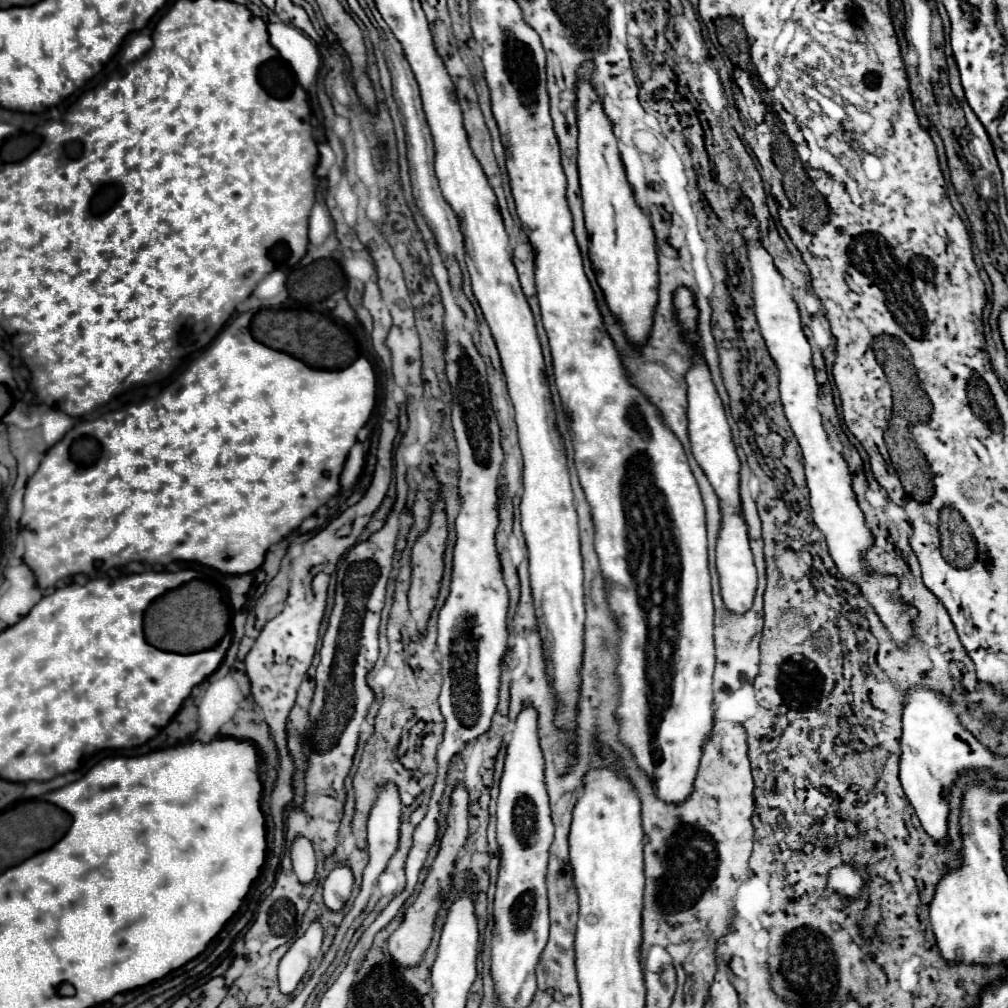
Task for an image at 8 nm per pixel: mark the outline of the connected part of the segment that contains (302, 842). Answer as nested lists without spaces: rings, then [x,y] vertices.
[[[303,835],[295,837],[291,845],[291,861],[293,861],[293,871],[297,873],[301,883],[309,883],[315,877],[315,853],[307,837]]]

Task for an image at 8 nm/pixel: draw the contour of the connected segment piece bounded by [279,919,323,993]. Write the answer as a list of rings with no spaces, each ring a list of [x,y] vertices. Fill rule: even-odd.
[[[315,919],[309,929],[289,947],[279,963],[279,989],[283,993],[293,993],[303,975],[309,969],[309,963],[317,957],[323,941],[321,923]]]

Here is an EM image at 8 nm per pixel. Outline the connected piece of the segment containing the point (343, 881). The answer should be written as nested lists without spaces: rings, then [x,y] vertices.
[[[337,863],[335,869],[323,881],[323,899],[331,911],[339,911],[349,899],[353,889],[353,873],[349,865]]]

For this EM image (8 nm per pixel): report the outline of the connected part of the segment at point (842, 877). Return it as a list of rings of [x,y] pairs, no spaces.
[[[841,865],[831,869],[827,891],[839,893],[843,897],[857,897],[861,889],[865,887],[865,881],[861,879],[859,871],[853,865]]]

